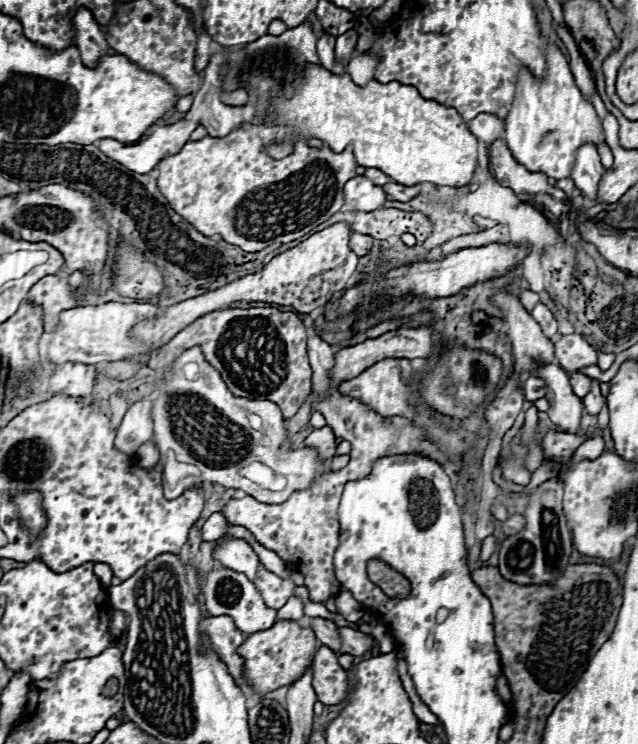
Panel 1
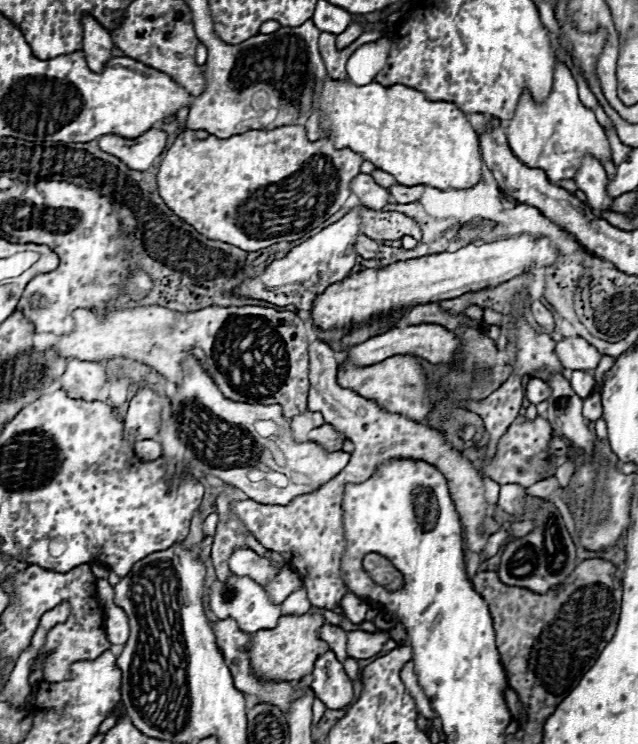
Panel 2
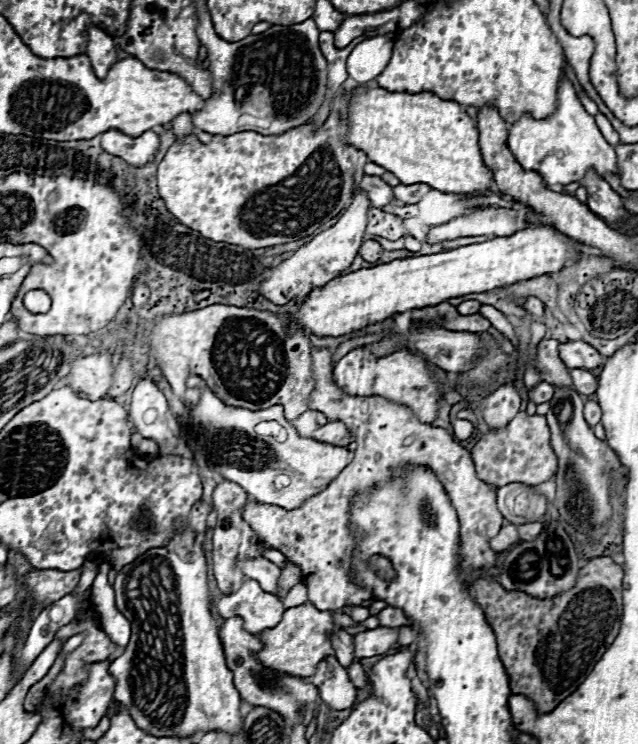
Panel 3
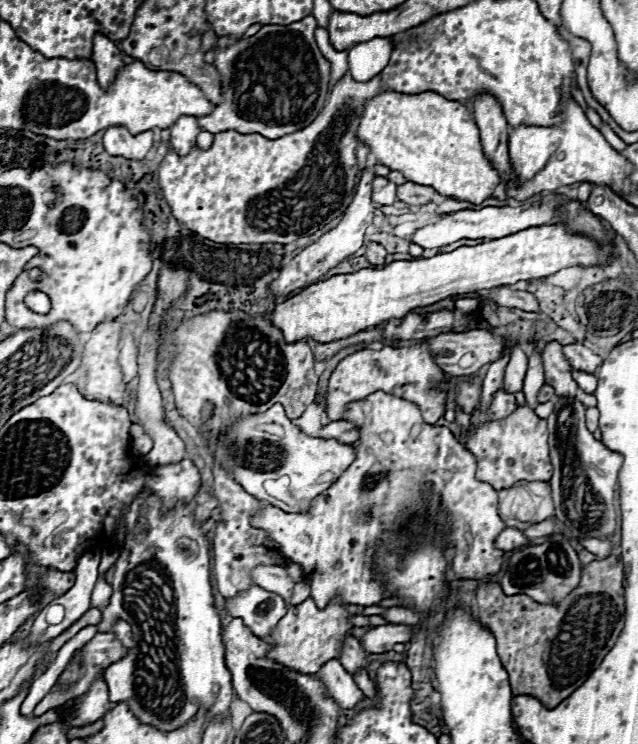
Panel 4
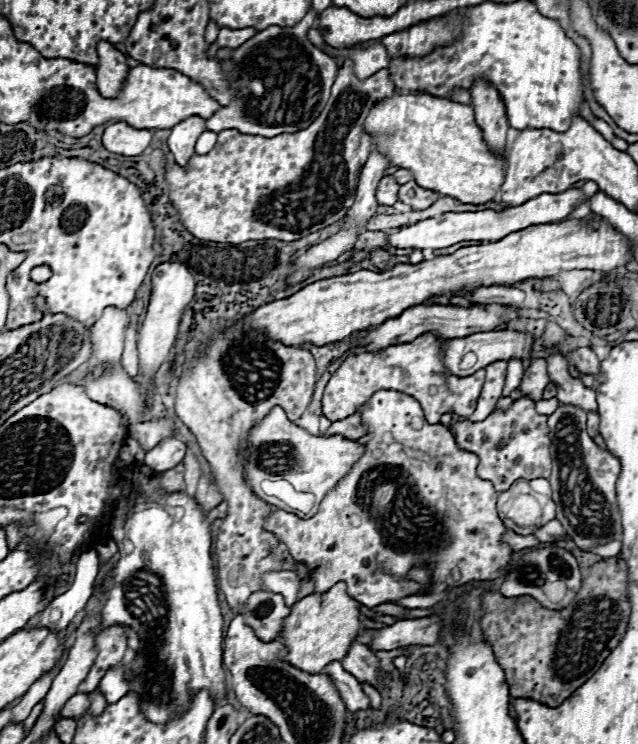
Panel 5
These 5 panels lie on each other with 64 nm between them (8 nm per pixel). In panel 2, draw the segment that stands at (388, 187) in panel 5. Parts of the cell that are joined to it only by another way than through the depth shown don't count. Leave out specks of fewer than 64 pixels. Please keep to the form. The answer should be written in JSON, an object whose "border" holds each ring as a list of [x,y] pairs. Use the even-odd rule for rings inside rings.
{"border":[[[358,174],[352,182],[350,182],[350,192],[354,196],[358,196],[360,204],[366,208],[384,208],[388,204],[388,190],[378,186],[370,174]]]}

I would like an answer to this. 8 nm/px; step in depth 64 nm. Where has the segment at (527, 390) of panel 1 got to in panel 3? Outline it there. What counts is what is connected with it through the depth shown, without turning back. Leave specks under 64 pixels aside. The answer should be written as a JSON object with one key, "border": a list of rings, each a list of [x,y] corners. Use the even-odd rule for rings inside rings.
{"border":[[[540,382],[536,388],[530,390],[530,400],[534,400],[536,404],[542,404],[542,402],[548,402],[552,398],[552,394],[554,394],[554,386]]]}

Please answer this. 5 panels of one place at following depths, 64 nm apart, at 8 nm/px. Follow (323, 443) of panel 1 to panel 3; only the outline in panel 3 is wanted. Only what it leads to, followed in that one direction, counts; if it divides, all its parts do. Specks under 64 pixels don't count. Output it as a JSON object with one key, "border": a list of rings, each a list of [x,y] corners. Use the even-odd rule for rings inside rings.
{"border":[[[328,422],[320,426],[318,430],[312,432],[312,438],[324,444],[336,444],[336,446],[348,446],[354,440],[352,434],[346,430],[346,426],[340,422]]]}

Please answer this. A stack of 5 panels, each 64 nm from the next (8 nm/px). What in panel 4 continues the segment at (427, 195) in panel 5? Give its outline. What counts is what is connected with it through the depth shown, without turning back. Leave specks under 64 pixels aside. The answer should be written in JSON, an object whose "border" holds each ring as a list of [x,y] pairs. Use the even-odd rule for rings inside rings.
{"border":[[[400,184],[398,186],[398,200],[410,204],[410,206],[418,206],[418,204],[426,204],[434,194],[434,188],[424,188],[422,184]]]}

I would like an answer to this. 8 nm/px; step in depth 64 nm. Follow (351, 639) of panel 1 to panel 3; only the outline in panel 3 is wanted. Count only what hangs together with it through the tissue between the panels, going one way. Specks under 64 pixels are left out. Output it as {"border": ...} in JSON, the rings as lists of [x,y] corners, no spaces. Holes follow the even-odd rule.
{"border":[[[374,628],[354,636],[354,654],[356,658],[370,658],[390,650],[390,646],[398,640],[396,628]]]}

